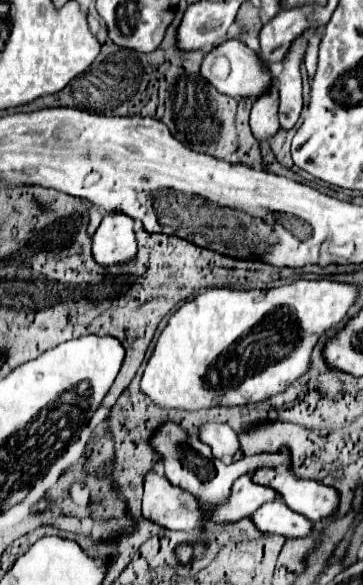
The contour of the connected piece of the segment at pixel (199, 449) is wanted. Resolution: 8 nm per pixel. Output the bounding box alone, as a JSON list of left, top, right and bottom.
[150,422,290,502]

